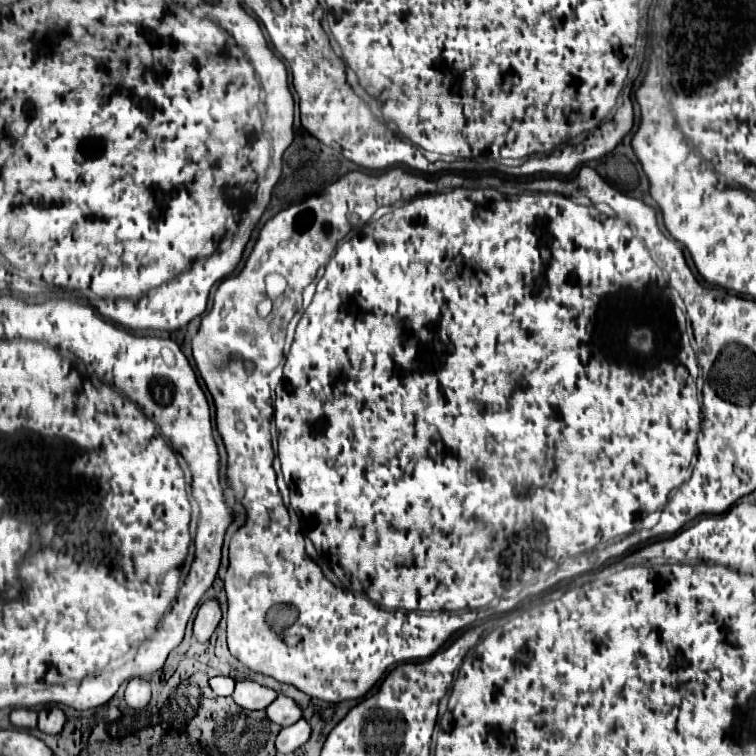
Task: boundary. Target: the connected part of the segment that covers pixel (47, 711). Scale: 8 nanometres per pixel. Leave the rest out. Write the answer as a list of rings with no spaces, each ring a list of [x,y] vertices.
[[[45,706],[39,712],[39,730],[47,734],[57,734],[61,732],[63,724],[65,724],[65,714],[59,706]]]

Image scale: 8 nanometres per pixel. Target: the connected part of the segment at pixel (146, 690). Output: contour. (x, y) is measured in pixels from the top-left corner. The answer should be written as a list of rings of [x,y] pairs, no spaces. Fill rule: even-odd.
[[[131,678],[125,690],[125,702],[131,708],[143,708],[151,700],[151,684],[143,678]]]

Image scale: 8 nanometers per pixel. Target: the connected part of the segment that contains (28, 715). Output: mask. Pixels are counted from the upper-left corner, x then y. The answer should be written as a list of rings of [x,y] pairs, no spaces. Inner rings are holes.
[[[13,708],[11,710],[11,724],[15,728],[33,730],[37,726],[37,712],[29,710],[29,708]]]

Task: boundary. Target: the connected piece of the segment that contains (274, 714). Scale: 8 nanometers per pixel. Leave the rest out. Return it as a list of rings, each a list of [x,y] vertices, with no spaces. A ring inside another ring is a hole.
[[[279,696],[267,708],[267,720],[279,726],[291,726],[297,720],[301,720],[301,706],[295,700],[289,700],[289,696]]]

